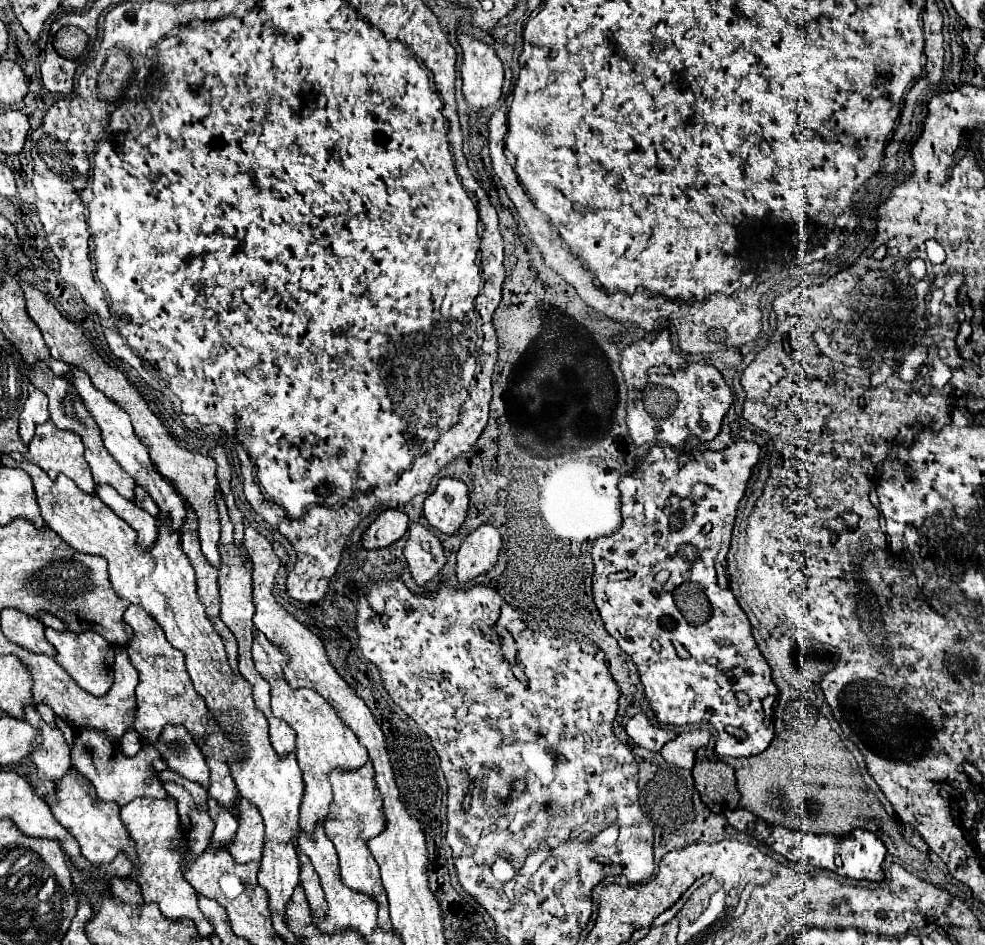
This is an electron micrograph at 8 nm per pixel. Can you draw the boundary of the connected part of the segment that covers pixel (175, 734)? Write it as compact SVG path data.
M166 725L160 739L154 743L154 747L162 753L166 765L180 775L184 775L190 781L200 783L204 789L208 789L208 765L194 743L192 735L184 727Z

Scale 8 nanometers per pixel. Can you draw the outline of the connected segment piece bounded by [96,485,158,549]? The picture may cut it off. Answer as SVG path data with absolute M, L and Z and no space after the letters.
M98 485L96 487L96 495L120 517L124 519L136 533L136 545L140 549L152 549L156 539L158 539L158 525L156 525L156 517L148 515L146 511L142 511L134 501L124 499L122 495L118 495L118 491L114 491L110 485Z

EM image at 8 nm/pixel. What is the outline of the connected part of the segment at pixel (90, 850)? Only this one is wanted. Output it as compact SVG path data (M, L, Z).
M68 771L62 779L56 781L56 791L54 791L54 801L50 803L52 815L66 827L74 839L80 843L82 855L94 863L110 863L120 851L128 855L130 861L134 861L134 843L130 843L130 837L126 833L124 823L120 821L120 807L116 803L104 803L96 797L94 785L80 775L78 771Z

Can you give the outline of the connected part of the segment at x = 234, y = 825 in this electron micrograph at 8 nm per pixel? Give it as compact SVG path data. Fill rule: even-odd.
M214 797L208 799L208 813L216 823L214 835L212 835L212 849L220 849L226 843L230 843L234 839L234 833L238 829L238 819L236 819L236 811L222 807Z

